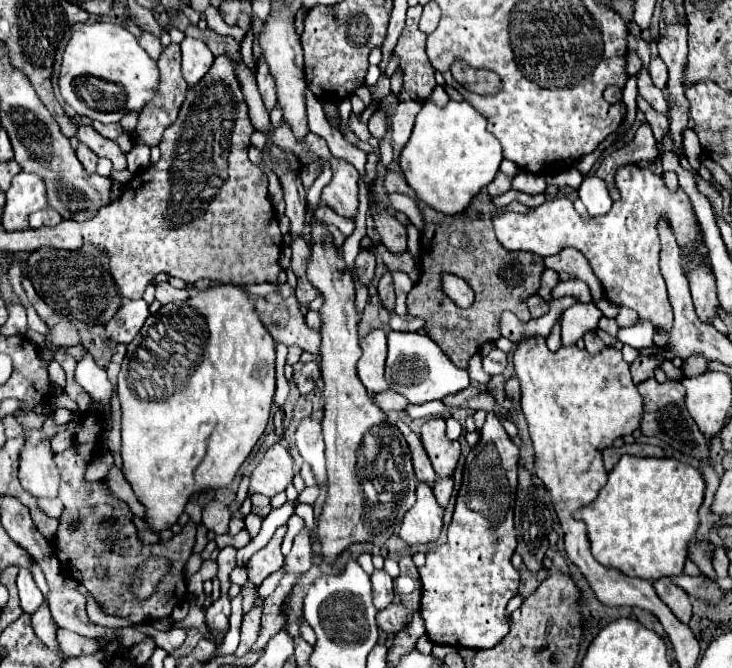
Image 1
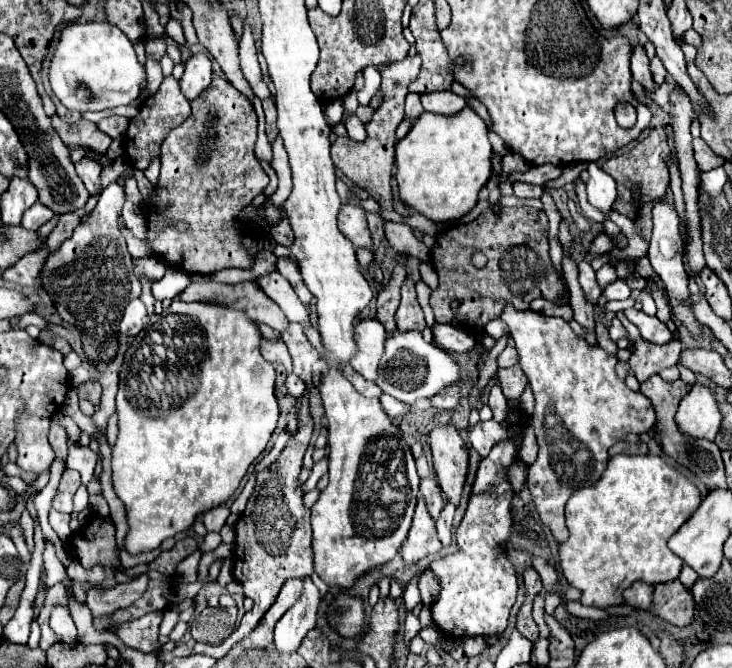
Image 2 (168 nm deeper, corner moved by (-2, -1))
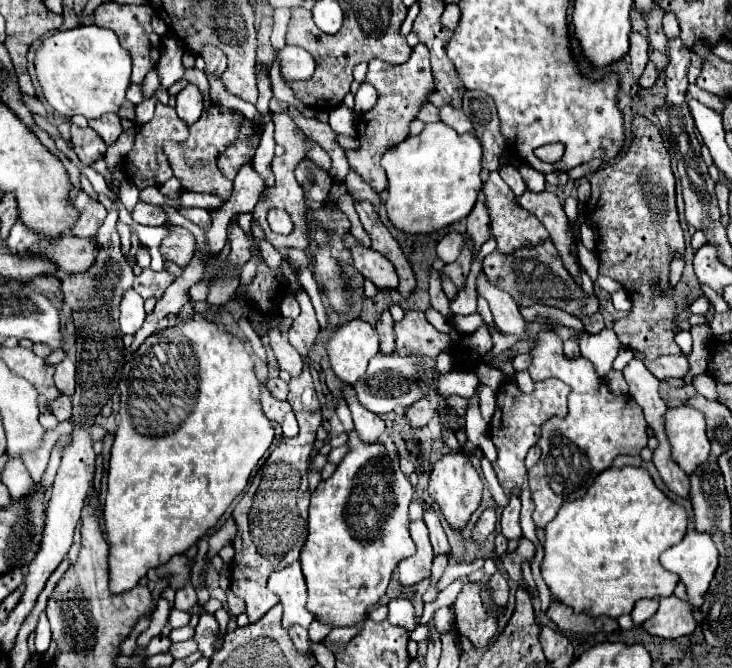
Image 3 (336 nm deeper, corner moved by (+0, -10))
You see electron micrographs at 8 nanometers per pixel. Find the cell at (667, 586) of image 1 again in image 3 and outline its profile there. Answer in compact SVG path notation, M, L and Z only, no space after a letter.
M676 596L660 598L658 612L648 618L644 624L644 630L652 636L660 638L680 638L694 632L694 610L686 600L680 600Z

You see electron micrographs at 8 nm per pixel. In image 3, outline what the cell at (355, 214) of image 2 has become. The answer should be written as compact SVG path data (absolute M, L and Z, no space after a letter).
M354 246L350 248L350 252L354 258L354 268L366 280L370 280L376 288L392 290L398 286L398 274L392 262L388 262L382 254L374 252L372 248L364 248L364 246Z

